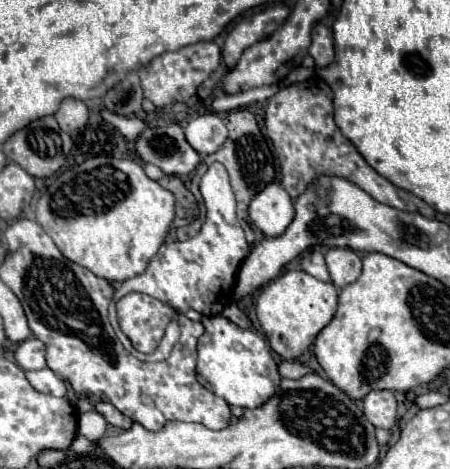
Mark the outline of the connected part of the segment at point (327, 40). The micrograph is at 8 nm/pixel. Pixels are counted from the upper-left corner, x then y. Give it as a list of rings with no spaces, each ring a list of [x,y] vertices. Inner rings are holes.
[[[321,22],[317,26],[313,26],[313,34],[311,34],[313,42],[309,46],[309,54],[315,60],[317,68],[327,68],[333,62],[335,56],[335,48],[333,48],[333,34],[329,28],[325,28]]]

